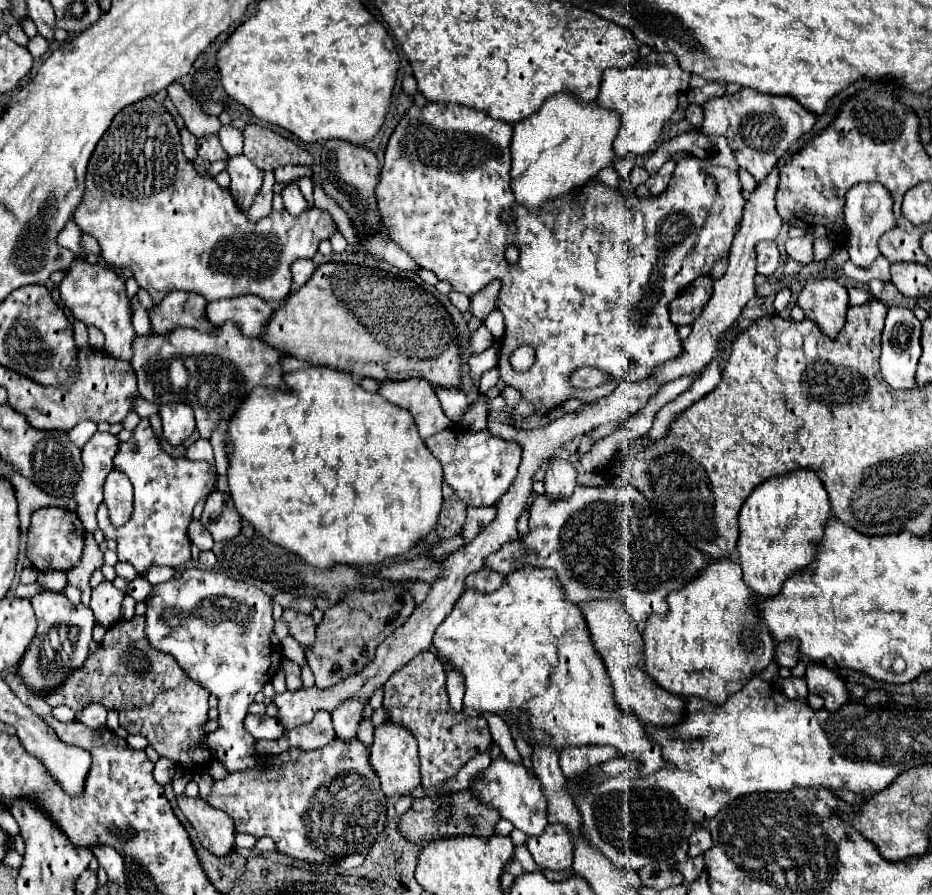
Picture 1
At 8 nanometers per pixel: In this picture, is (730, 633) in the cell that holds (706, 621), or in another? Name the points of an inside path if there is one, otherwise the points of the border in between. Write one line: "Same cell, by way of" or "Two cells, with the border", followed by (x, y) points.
Same cell, by way of (716, 627)

